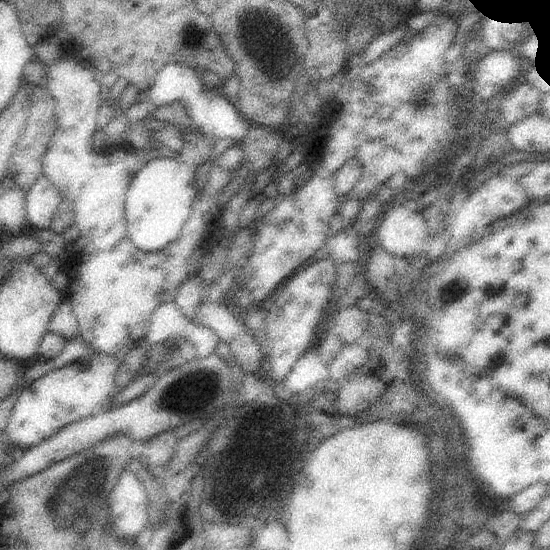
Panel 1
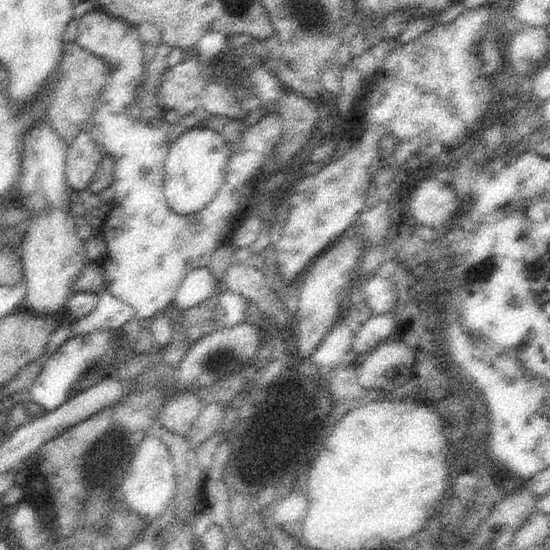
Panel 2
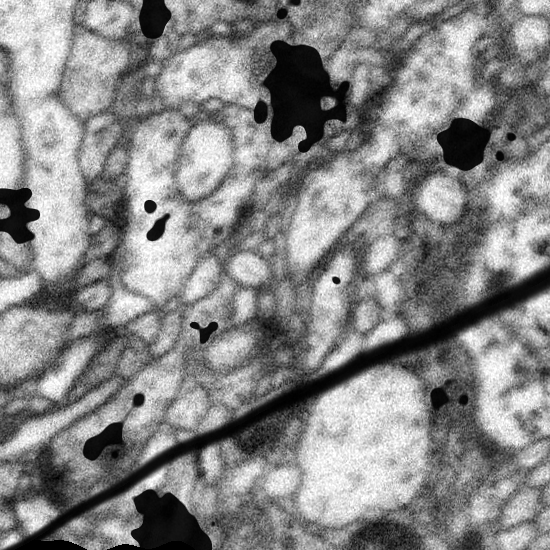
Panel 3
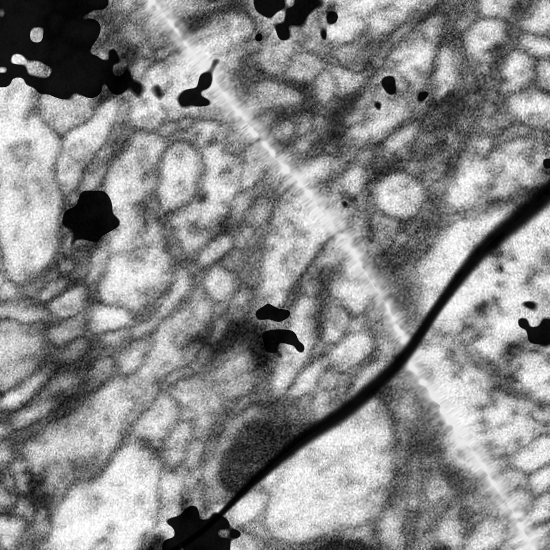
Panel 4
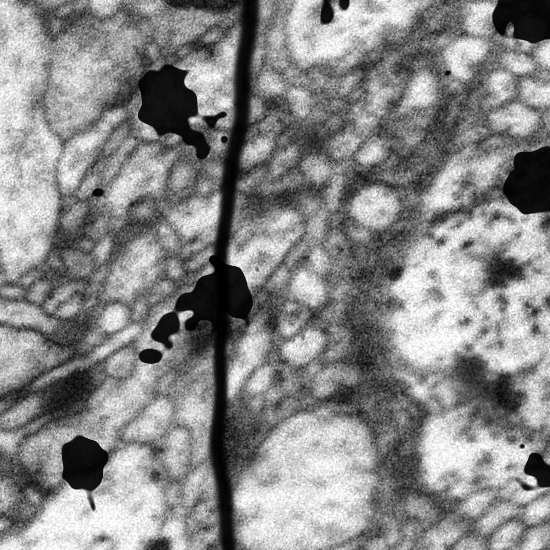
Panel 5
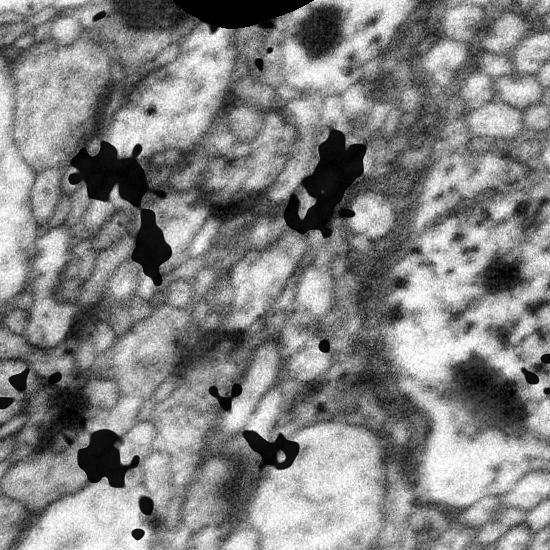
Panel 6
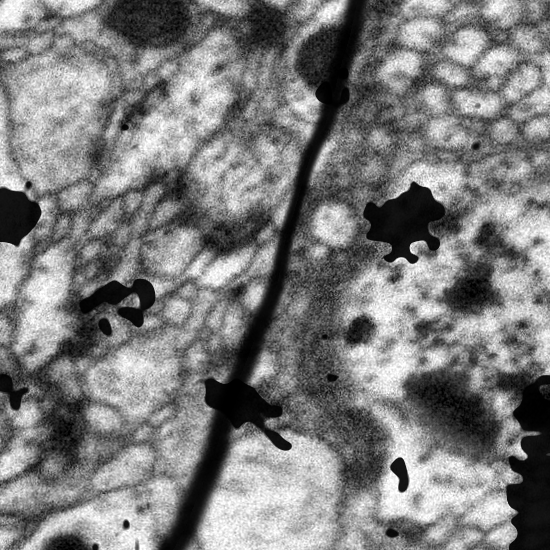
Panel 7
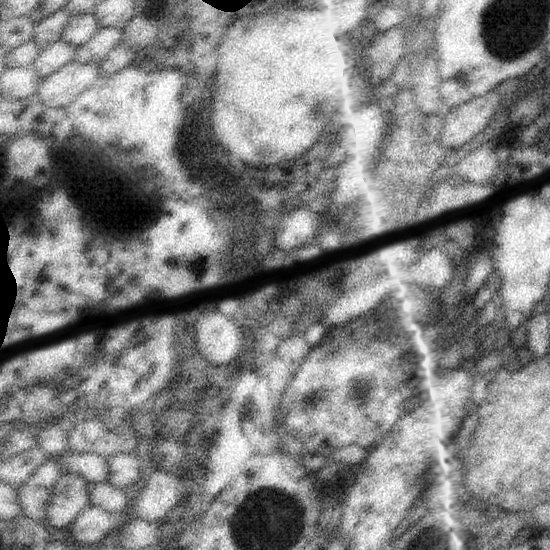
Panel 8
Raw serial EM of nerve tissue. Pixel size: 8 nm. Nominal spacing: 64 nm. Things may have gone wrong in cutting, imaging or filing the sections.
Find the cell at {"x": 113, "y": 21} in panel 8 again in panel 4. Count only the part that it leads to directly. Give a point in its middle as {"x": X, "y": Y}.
{"x": 487, "y": 537}

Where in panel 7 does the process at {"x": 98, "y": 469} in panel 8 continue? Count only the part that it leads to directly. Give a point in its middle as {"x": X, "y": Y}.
{"x": 486, "y": 107}

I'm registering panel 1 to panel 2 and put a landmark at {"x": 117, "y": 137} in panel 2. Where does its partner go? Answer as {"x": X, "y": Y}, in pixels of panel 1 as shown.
{"x": 78, "y": 174}

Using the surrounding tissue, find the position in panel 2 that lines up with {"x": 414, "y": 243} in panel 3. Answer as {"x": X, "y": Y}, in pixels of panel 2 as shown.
{"x": 399, "y": 244}

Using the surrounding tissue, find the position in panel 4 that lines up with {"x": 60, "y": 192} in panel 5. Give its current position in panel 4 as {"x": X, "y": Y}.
{"x": 60, "y": 188}

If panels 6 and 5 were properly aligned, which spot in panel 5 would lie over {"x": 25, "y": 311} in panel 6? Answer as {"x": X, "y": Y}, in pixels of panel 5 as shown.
{"x": 41, "y": 280}

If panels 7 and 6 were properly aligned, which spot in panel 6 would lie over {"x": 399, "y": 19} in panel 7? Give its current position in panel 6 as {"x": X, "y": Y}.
{"x": 435, "y": 8}

